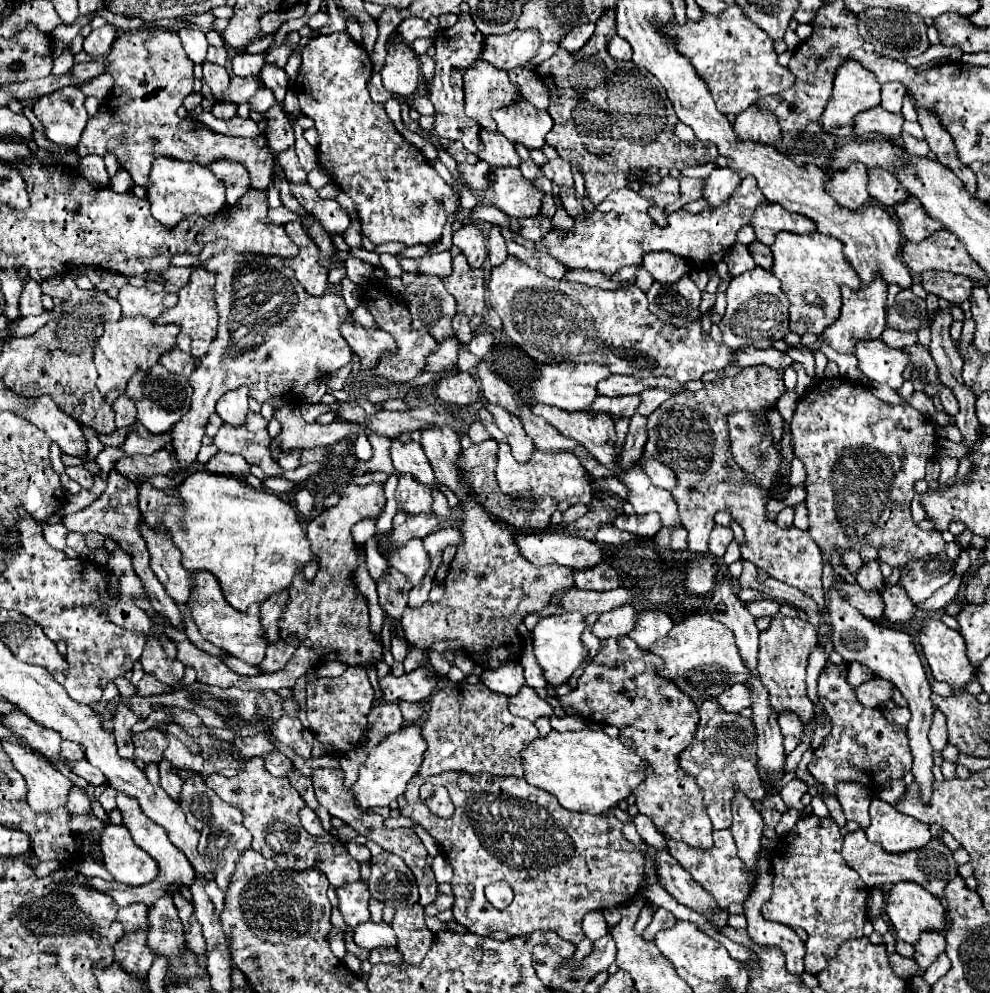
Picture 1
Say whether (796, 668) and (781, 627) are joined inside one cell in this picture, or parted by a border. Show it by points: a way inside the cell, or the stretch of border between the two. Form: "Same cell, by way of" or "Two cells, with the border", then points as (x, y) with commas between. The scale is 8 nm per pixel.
Same cell, by way of (783, 651)

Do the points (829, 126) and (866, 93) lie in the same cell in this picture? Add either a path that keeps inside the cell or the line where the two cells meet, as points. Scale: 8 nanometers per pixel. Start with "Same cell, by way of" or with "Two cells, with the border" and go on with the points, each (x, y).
Same cell, by way of (843, 104)

